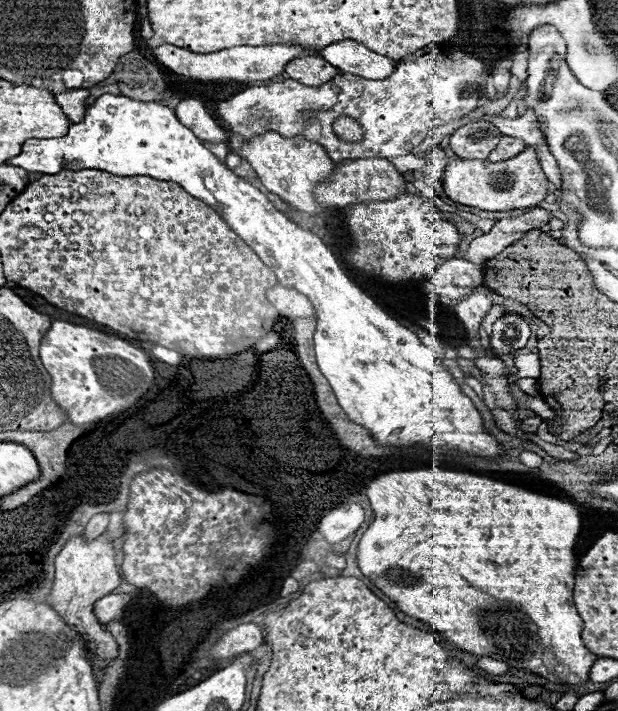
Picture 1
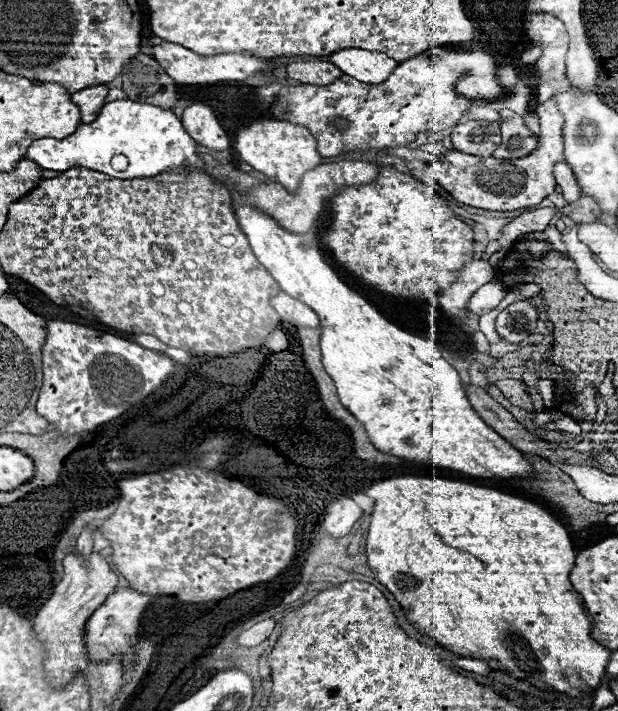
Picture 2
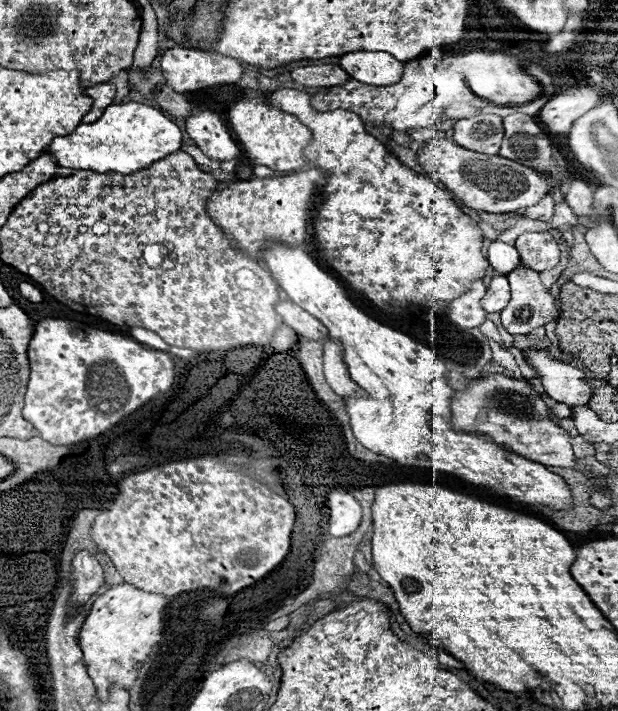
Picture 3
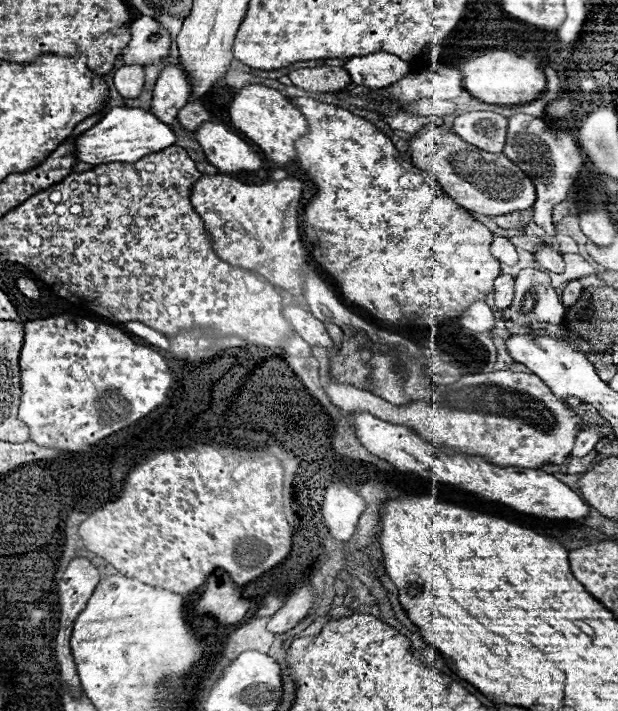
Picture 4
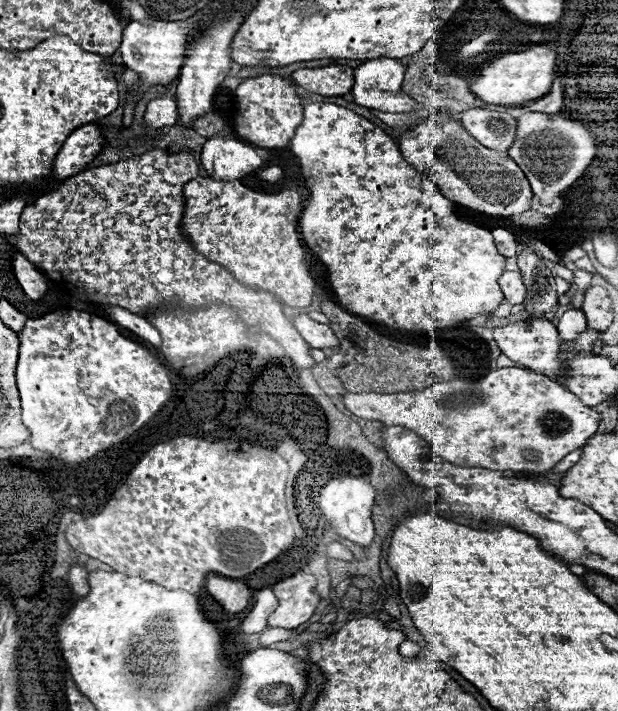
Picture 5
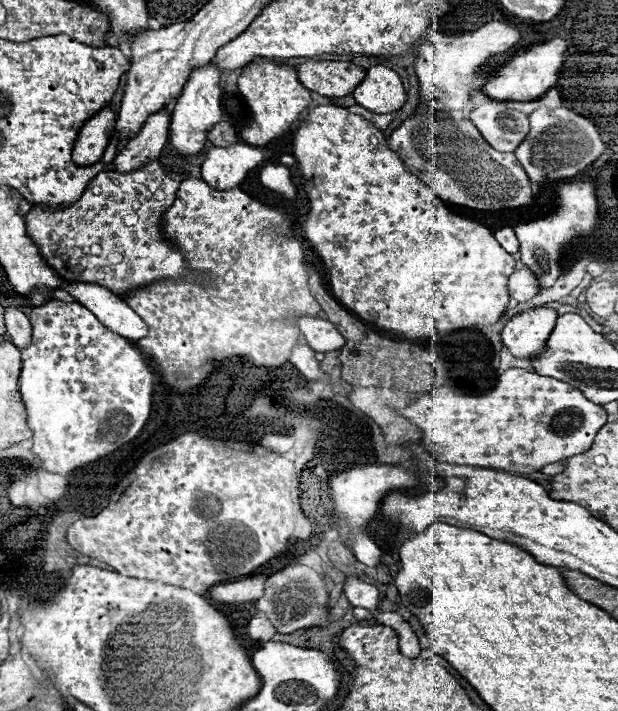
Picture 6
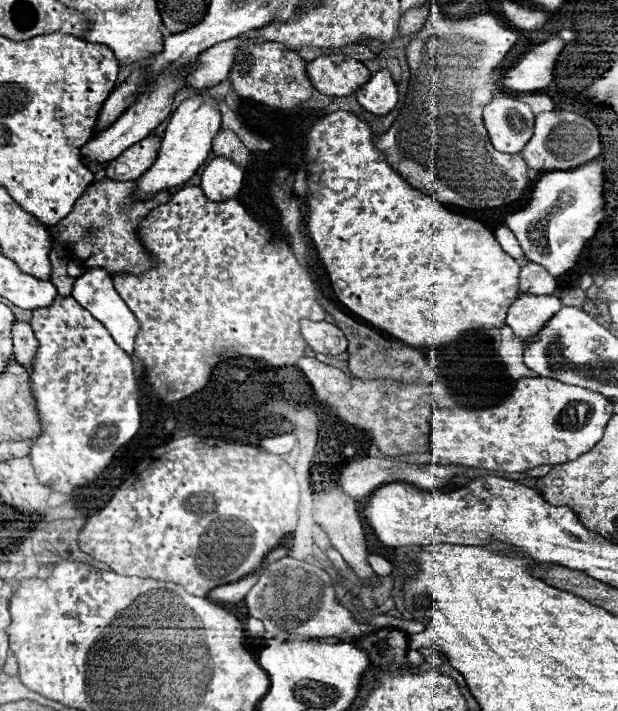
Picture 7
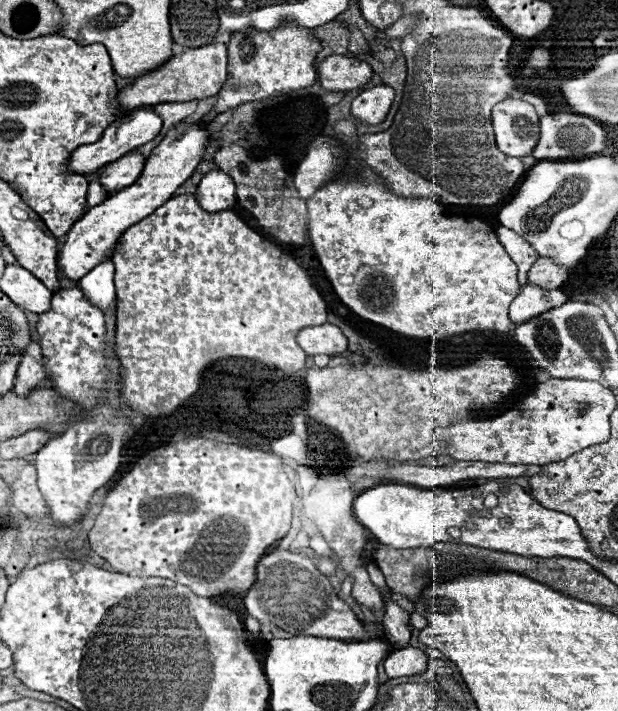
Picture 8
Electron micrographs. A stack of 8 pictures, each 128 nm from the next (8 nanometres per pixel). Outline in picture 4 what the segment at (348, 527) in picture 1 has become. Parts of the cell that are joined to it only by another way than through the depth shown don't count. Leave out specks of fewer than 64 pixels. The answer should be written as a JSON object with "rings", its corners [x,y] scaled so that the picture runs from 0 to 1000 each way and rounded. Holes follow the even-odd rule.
{"rings":[[[553,678],[537,681],[537,686],[528,686],[524,706],[521,706],[524,734],[544,759],[560,762],[570,757],[589,714],[592,706]]]}

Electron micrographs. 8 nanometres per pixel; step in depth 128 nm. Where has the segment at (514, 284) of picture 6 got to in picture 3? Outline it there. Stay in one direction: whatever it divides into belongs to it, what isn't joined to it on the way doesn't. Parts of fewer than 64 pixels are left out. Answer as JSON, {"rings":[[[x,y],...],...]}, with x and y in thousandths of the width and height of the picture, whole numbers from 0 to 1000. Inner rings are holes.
{"rings":[[[799,388],[777,428],[786,439],[809,439],[822,428],[822,422],[825,422],[825,402],[819,388]]]}

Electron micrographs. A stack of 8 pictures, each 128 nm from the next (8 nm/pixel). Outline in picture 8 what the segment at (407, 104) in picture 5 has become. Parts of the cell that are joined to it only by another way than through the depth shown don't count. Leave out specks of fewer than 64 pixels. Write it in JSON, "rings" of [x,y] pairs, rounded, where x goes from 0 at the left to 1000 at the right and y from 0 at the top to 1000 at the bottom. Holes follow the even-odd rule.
{"rings":[[[615,118],[576,135],[576,141],[570,143],[570,160],[573,166],[592,174],[615,174],[625,166],[634,143],[638,143],[638,124]]]}

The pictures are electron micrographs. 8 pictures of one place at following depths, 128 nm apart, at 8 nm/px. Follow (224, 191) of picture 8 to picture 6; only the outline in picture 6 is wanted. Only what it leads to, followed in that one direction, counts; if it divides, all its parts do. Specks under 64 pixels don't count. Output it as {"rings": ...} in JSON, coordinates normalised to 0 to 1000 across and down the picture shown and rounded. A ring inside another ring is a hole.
{"rings":[[[382,200],[366,208],[346,205],[333,214],[327,228],[327,253],[350,267],[372,267],[382,264],[424,225],[424,214],[401,203]]]}

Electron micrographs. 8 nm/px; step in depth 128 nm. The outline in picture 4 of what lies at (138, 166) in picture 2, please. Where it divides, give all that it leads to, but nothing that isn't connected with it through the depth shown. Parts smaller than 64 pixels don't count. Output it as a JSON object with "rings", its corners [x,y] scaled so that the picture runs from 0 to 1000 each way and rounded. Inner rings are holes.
{"rings":[[[188,149],[175,155],[159,174],[152,174],[146,183],[120,194],[120,219],[126,228],[139,228],[149,233],[162,233],[175,228],[214,231],[239,217],[252,217],[282,203],[285,203],[282,183],[272,174],[259,172],[246,158],[230,152]]]}

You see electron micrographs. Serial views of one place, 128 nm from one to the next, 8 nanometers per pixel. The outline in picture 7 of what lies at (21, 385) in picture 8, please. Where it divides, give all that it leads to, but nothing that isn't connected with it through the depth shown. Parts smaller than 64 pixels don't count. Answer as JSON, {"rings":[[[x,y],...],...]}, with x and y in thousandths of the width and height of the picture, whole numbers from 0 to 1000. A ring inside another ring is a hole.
{"rings":[[[26,450],[23,459],[19,459],[19,481],[23,481],[23,504],[36,515],[49,518],[52,504],[55,504],[55,498],[61,492],[61,481],[55,475],[52,459],[45,453],[39,453],[39,450]]]}

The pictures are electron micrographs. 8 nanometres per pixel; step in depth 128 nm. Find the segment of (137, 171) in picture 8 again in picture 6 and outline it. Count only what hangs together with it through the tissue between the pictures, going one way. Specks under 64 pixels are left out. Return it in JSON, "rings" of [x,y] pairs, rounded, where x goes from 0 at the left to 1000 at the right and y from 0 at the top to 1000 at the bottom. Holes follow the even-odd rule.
{"rings":[[[259,155],[239,163],[227,186],[184,222],[184,236],[191,242],[214,242],[230,231],[252,225],[272,200],[272,186],[275,186],[272,155]]]}

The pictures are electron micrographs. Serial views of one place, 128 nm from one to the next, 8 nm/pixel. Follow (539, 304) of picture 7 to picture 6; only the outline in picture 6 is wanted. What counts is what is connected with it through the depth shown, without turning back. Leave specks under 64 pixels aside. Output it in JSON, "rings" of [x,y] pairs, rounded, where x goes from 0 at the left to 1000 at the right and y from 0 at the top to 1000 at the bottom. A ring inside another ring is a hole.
{"rings":[[[877,430],[848,436],[819,453],[816,464],[809,467],[812,484],[828,501],[858,506],[874,498],[874,492],[880,492],[880,481],[893,470],[900,447],[903,442],[893,433]]]}

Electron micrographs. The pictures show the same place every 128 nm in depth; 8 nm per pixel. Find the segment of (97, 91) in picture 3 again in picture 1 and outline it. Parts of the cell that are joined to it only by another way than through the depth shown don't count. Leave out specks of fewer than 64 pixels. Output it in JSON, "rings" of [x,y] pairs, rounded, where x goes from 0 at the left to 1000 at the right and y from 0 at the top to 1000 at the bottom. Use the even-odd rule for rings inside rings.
{"rings":[[[110,127],[100,132],[91,132],[91,143],[107,158],[113,172],[129,172],[136,166],[136,155],[142,149],[142,127]]]}

